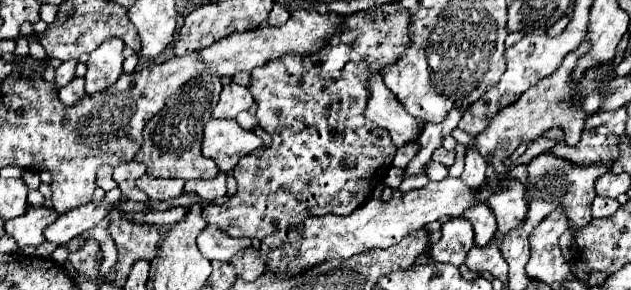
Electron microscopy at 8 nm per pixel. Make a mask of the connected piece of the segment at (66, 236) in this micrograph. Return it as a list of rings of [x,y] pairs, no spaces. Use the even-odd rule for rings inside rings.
[[[113,189],[111,193],[105,195],[103,201],[99,203],[87,203],[75,211],[67,211],[63,215],[59,215],[59,219],[51,225],[45,227],[43,237],[55,245],[63,245],[67,241],[71,241],[73,237],[81,235],[87,229],[93,229],[111,209],[111,203],[121,199],[121,189]]]

